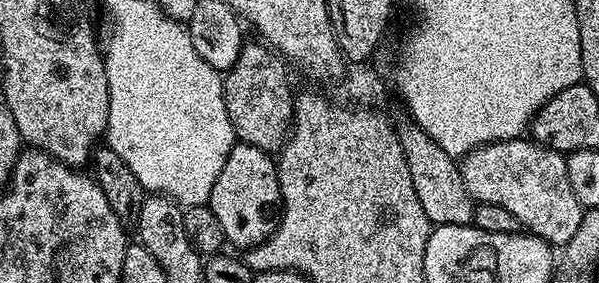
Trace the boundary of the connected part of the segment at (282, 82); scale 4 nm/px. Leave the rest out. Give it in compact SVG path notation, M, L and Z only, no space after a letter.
M243 42L236 65L225 72L222 88L224 105L234 126L234 134L241 142L261 151L277 153L286 144L286 136L294 122L295 92L290 92L287 60L265 42Z

